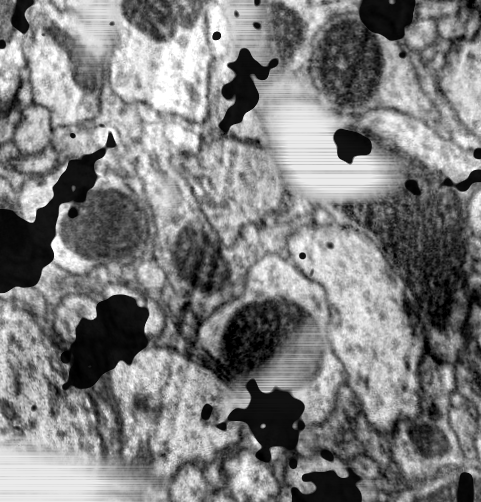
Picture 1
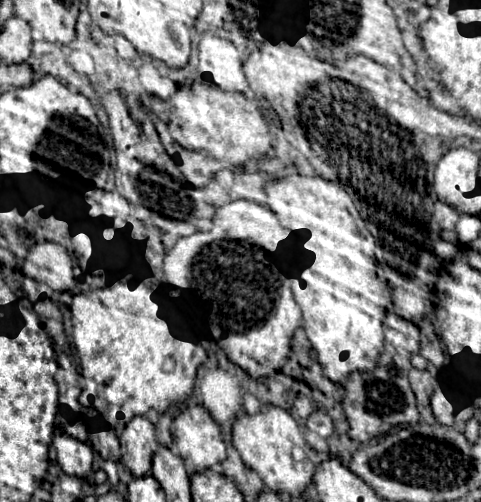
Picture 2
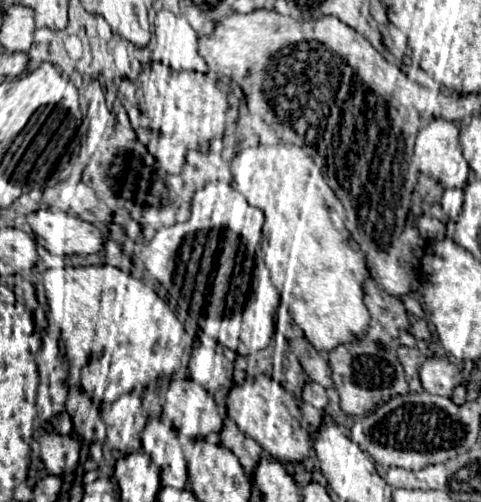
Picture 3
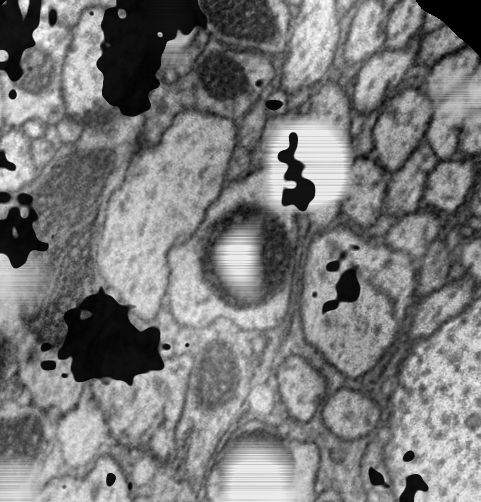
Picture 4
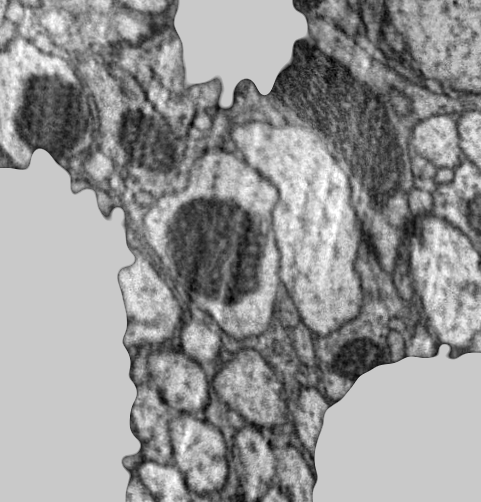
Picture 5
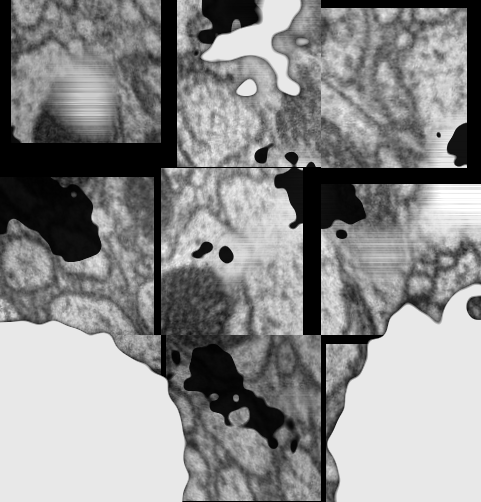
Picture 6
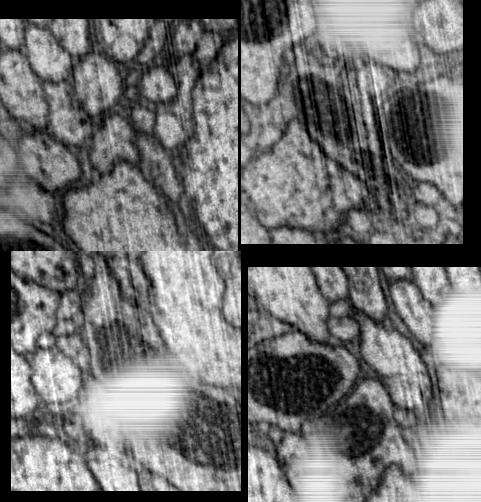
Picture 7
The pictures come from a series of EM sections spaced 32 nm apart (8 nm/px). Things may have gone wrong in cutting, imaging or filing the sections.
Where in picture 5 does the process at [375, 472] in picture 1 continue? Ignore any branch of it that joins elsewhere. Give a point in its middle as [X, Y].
[308, 377]

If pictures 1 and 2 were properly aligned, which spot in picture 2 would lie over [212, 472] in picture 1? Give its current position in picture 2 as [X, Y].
[164, 431]

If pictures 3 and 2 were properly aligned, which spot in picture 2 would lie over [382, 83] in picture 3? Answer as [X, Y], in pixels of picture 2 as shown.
[408, 115]

